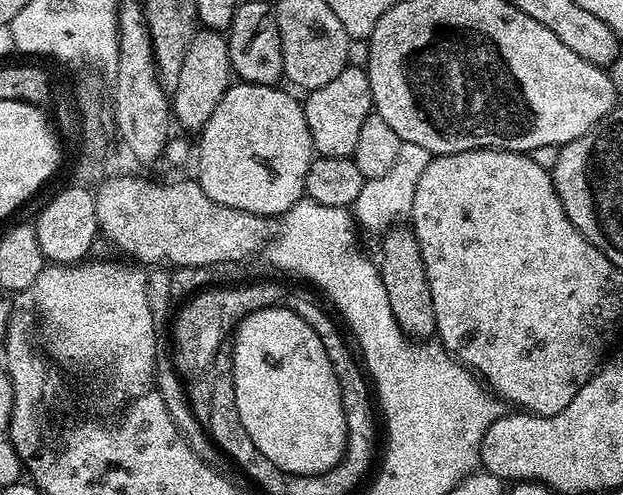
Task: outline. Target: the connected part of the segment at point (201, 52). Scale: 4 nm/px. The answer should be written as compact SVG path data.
M202 28L188 42L188 54L184 54L184 66L180 66L180 78L172 85L172 116L182 128L193 134L201 133L202 127L212 118L212 110L220 106L220 98L232 83L228 42L221 31Z

